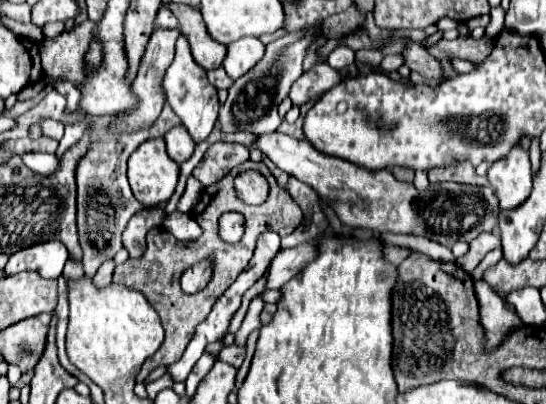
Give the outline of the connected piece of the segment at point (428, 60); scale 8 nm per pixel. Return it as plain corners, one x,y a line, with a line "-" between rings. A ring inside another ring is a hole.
435,32
431,38
427,38
423,42
409,42
405,46
405,50
403,50
405,64
411,68
411,72
417,72
425,80
441,78
441,64
439,64
439,60
435,60
425,48
427,44
435,44
437,40
441,40
441,32

